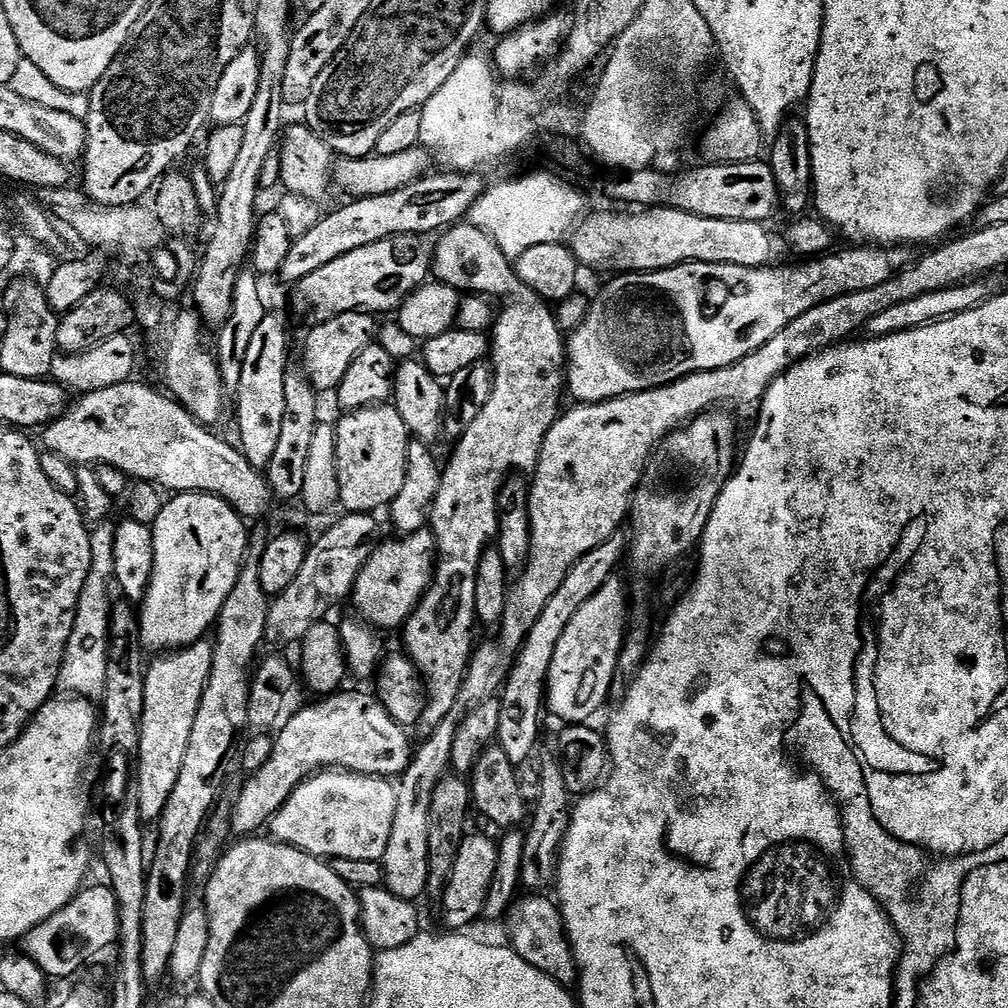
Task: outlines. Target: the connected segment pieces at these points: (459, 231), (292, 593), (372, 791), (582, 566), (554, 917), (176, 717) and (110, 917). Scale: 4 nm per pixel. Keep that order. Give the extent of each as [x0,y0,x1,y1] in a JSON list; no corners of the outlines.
[[402,223,566,734],[267,512,376,644],[266,770,396,861],[496,535,626,766],[506,894,578,986],[134,639,212,822],[22,883,119,976]]

